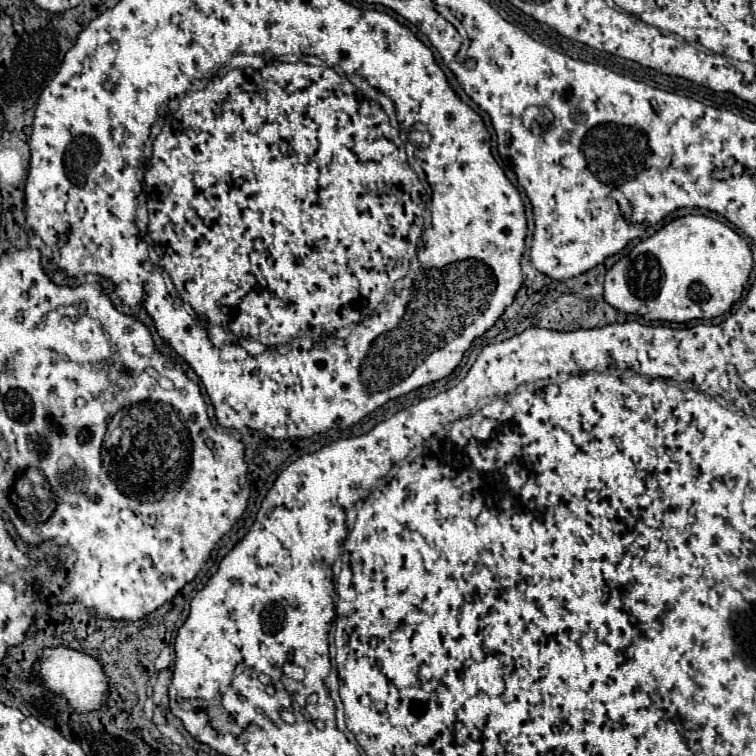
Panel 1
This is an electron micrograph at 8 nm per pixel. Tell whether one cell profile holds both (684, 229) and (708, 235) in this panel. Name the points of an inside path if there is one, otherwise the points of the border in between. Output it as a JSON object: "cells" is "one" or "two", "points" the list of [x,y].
{"cells":"one","points":[[682,245]]}

